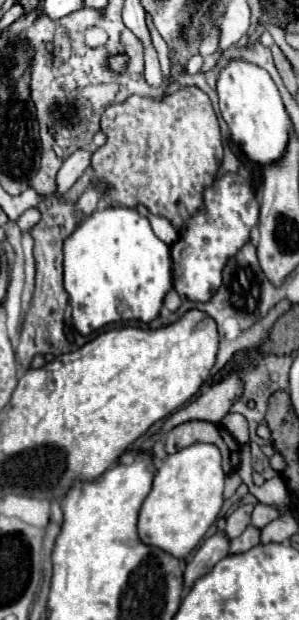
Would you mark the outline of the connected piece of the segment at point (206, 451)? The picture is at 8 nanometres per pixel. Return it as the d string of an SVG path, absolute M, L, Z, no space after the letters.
M195 443L189 445L187 449L181 449L173 455L167 455L165 461L159 463L159 469L153 477L153 489L143 501L143 507L139 511L139 537L145 545L157 547L177 559L185 559L197 543L205 537L209 527L215 523L221 505L223 505L223 483L225 483L225 473L221 469L221 453L215 445L211 443Z

